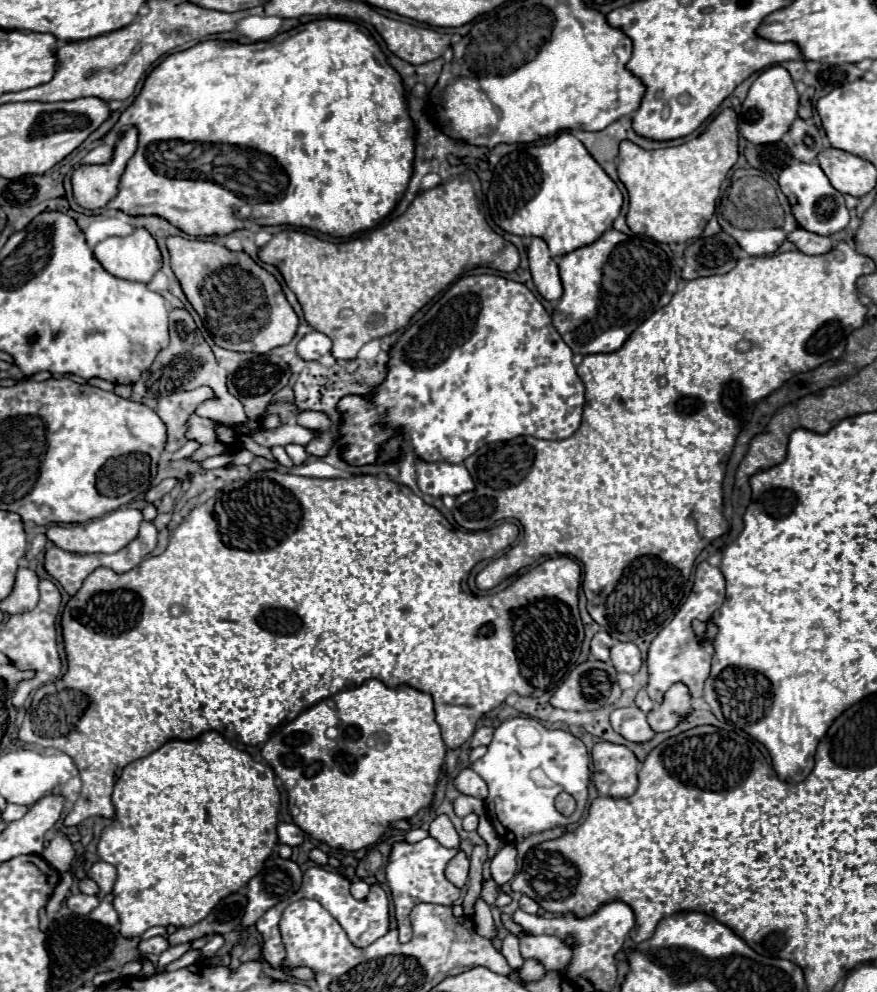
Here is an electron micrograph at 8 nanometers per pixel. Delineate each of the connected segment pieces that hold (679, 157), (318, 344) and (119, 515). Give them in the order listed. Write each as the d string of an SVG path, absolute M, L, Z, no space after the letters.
M723 109L699 135L677 147L647 151L631 141L619 145L619 179L629 191L627 225L633 233L647 235L659 243L687 243L701 237L715 213L723 179L737 163L737 113Z
M311 331L307 333L299 343L297 343L297 353L299 357L303 357L305 361L315 361L321 355L331 351L331 339L319 331Z
M115 509L115 511L111 511L103 517L87 521L87 523L51 525L47 529L47 537L57 547L63 547L65 551L75 551L75 553L81 553L81 555L85 555L85 553L115 553L137 537L141 521L143 521L143 515L141 515L139 509Z

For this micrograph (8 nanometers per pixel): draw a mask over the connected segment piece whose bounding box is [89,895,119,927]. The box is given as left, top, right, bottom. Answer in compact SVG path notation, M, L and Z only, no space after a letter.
M105 895L99 901L99 905L89 913L89 919L95 919L95 921L99 921L103 925L109 925L109 927L113 927L119 921L119 915L117 915L117 911L111 903L111 895Z

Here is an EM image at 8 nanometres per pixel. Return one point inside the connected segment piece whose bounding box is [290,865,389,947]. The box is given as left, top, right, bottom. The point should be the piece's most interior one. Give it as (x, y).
(365, 921)

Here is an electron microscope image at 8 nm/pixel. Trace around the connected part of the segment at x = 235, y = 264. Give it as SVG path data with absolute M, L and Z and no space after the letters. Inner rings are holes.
M169 237L167 249L189 303L201 315L213 341L231 351L267 353L287 345L297 333L297 315L273 273L257 265L245 251L229 251L215 241ZM207 281L215 283L207 287Z

